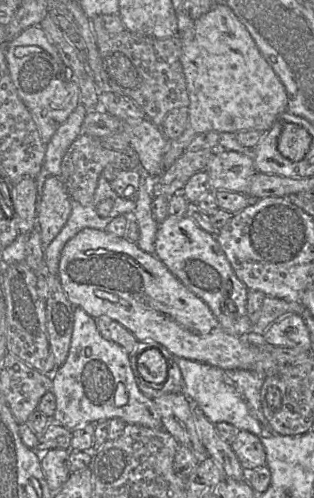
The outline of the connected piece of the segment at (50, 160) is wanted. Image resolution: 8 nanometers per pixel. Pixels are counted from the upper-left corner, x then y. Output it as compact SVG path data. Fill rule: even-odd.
M79 103L47 143L43 166L36 177L39 197L41 197L41 190L47 177L60 178L62 159L72 143L81 135L81 127L86 114L86 108Z

